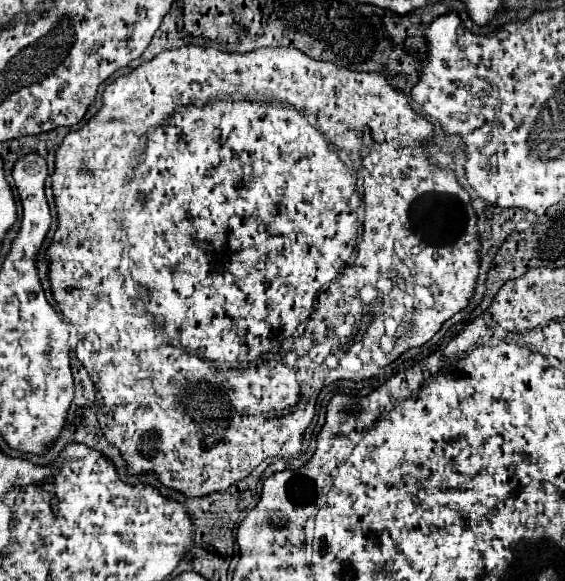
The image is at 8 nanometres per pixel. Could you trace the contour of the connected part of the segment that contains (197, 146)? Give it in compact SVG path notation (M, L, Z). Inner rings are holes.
M188 44L188 46L182 46L182 48L176 48L176 50L164 50L164 52L160 52L160 54L158 54L158 56L156 56L156 58L152 58L152 60L150 60L150 62L144 62L144 64L140 64L140 66L138 66L138 68L134 68L134 70L132 70L132 72L130 72L130 74L124 74L124 76L118 76L118 78L116 78L116 80L114 80L114 82L112 82L112 84L110 84L110 86L106 86L106 90L104 90L104 104L102 104L102 108L100 108L100 112L98 112L98 114L96 114L96 116L94 116L94 118L90 118L90 120L88 120L88 122L86 122L86 124L84 124L84 126L82 126L82 128L80 128L80 130L76 130L76 132L68 132L68 134L66 134L66 136L64 136L64 142L62 142L62 144L60 144L60 148L58 148L58 150L56 150L56 170L54 170L54 174L52 174L52 190L54 190L54 202L56 202L56 212L58 212L58 228L56 228L56 234L54 234L54 238L52 238L52 242L50 242L50 246L48 246L48 250L46 250L46 258L48 258L48 282L50 282L50 290L52 290L52 296L54 296L54 300L56 300L56 304L58 304L58 308L60 308L60 310L62 310L62 314L64 314L64 316L66 316L66 318L68 318L68 320L70 320L70 322L72 322L72 324L76 324L76 326L78 326L78 328L76 328L76 330L78 330L78 334L80 334L80 340L78 340L78 346L76 346L76 356L78 356L78 360L80 360L80 362L82 362L82 364L84 364L84 368L86 368L86 370L88 370L88 374L90 374L90 378L92 378L92 380L96 380L96 390L98 390L98 394L100 394L100 396L102 396L102 408L100 408L100 410L98 410L98 424L100 424L100 428L102 428L102 432L104 432L104 438L106 438L106 440L108 440L108 442L110 442L110 444L112 444L112 446L116 446L116 448L118 448L118 450L120 450L120 456L122 456L122 460L124 460L124 464L126 464L126 472L128 472L128 474L150 474L150 472L152 472L152 474L154 474L154 476L156 476L156 478L158 478L158 480L160 480L160 484L164 484L164 486L166 486L166 488L172 488L172 490L178 490L178 492L182 492L182 494L184 494L184 496L188 496L188 498L202 498L202 496L208 496L208 494L212 494L212 492L218 492L218 490L226 490L226 488L230 488L230 486L232 486L232 484L234 484L234 482L238 482L238 480L242 480L242 478L246 478L246 476L248 476L248 474L250 474L250 472L252 472L252 470L254 470L254 468L256 468L256 466L258 466L258 464L260 464L260 462L262 462L262 460L264 460L264 458L276 458L276 456L278 456L278 458L290 458L290 456L294 456L294 454L298 454L298 452L300 452L300 448L302 448L302 440L304 440L304 434L306 434L306 430L308 430L308 426L310 426L310 422L312 422L312 418L314 418L314 415L315 415L315 413L316 413L316 410L315 410L315 404L316 404L316 398L318 398L318 392L320 392L320 391L321 391L321 390L322 390L322 388L323 388L323 387L324 387L324 386L325 386L325 385L329 385L329 384L331 384L331 383L333 383L333 382L334 382L334 381L336 381L336 380L349 380L349 381L354 381L354 382L358 382L358 381L361 381L361 380L365 380L365 379L369 379L369 378L371 378L371 377L374 377L374 376L376 376L376 375L377 375L377 374L378 374L378 373L379 373L379 372L380 372L380 371L381 371L381 370L382 370L382 369L383 369L383 368L384 368L384 367L386 367L386 366L387 366L387 365L389 365L389 364L391 364L391 363L392 363L392 362L394 362L394 361L395 361L395 360L396 360L396 359L397 359L397 358L398 358L398 356L400 356L400 354L402 354L402 353L404 353L404 352L406 352L406 350L408 350L408 348L416 348L416 347L420 347L420 346L422 346L422 344L426 344L426 342L428 342L428 340L430 340L430 338L432 338L432 336L434 336L434 334L436 334L436 332L438 332L438 330L440 330L440 326L442 326L442 324L444 324L444 322L446 322L446 320L448 320L448 318L452 318L452 316L454 316L454 314L456 314L456 312L460 312L460 310L464 310L464 308L466 308L466 306L468 306L468 304L470 304L470 300L472 300L472 296L474 296L474 290L476 290L476 282L478 282L478 272L480 272L480 234L478 234L478 226L476 226L476 224L478 224L478 216L476 216L476 212L474 212L474 208L472 208L472 202L470 202L470 196L468 196L468 192L466 192L466 190L464 190L464 188L462 188L462 186L460 186L460 184L458 184L458 180L456 180L456 174L454 174L454 164L448 164L448 166L438 166L438 164L434 164L434 162L430 162L430 160L428 160L428 156L426 156L426 154L424 154L424 152L422 152L422 146L424 146L424 144L426 144L426 142L428 142L428 140L430 140L430 138L432 138L432 136L434 136L434 124L430 124L430 122L428 122L428 120L426 120L426 118L424 118L424 116L420 116L420 114L416 114L416 112L414 112L414 110L412 110L412 108L410 108L410 104L408 104L408 96L406 96L406 94L404 94L404 92L400 92L400 90L394 90L394 88L392 88L392 86L390 86L390 84L388 84L388 80L386 80L386 78L384 78L384 76L380 76L380 74L370 74L370 72L352 72L352 70L348 70L348 68L342 68L342 66L338 66L338 64L334 64L334 62L328 62L328 60L316 60L316 58L310 58L310 56L308 56L308 54L304 54L304 52L300 52L300 50L296 50L296 48L292 48L292 46L276 46L276 48L258 48L258 50L252 50L252 52L246 52L246 54L228 54L228 52L222 52L222 50L218 50L218 48L204 48L204 46L196 46L196 44ZM226 94L230 94L230 98L254 98L254 100L258 100L258 102L254 102L254 100L214 100L214 98L226 98ZM280 102L286 102L286 104L292 104L292 106L298 106L298 110L302 110L302 112L304 112L304 114L308 114L308 116L310 116L310 118L312 118L312 120L316 120L316 128L318 128L318 130L320 130L320 132L322 132L322 134L324 134L324 136L322 136L322 134L320 134L320 132L318 132L318 130L316 130L316 128L314 128L314 126L310 126L310 124L308 124L308 120L306 120L306 116L304 116L304 114L302 114L302 112L298 112L298 110L296 110L296 108L292 108L292 106L286 106L286 104L280 104ZM330 142L334 142L334 144L336 144L336 146L338 146L338 148L342 148L342 152L346 152L346 160L348 160L348 162L352 162L352 164L354 164L354 166L356 166L356 168L358 168L358 172L360 172L360 176L362 176L362 182L364 182L364 222L362 222L362 236L360 236L360 242L358 242L358 228L360 228L360 224L358 224L358 214L356 214L356 210L358 210L358 206L360 206L360 204L362 204L362 196L360 196L360 192L358 192L358 188L356 188L356 180L358 180L358 178L356 178L356 172L354 172L354 170L350 170L350 168L348 168L348 166L346 166L346 164L344 164L344 162L342 162L342 160L340 160L340 158L338 158L338 154L336 154L336 150L334 150L334 146L332 146L332 144L330 144ZM412 236L414 236L414 238L416 238L416 242L414 242L414 246L412 246L412 242L406 242L406 240L412 240ZM328 282L331 282L331 283L330 283L330 285L329 285L329 287L328 287L328 289L327 289L327 290L326 290L326 293L325 293L325 291L323 291L323 292L322 292L322 288L324 288L324 286L326 286L326 284L328 284ZM366 285L373 285L373 286L374 286L374 287L375 287L375 288L376 288L376 289L377 289L377 290L378 290L378 291L379 291L379 293L380 293L380 294L382 294L382 295L384 295L384 301L383 301L383 303L382 303L382 307L381 307L381 310L380 310L380 311L379 311L379 312L378 312L378 313L377 313L377 314L376 314L376 315L375 315L375 316L374 316L374 322L371 322L371 323L370 323L370 325L369 325L369 326L368 326L368 332L366 332L366 336L363 336L363 339L362 339L362 342L361 342L361 343L353 343L353 344L352 344L352 345L351 345L351 346L348 346L348 347L347 347L347 346L344 346L344 347L343 347L343 348L341 348L341 349L339 349L339 346L338 346L338 345L339 345L339 344L340 344L340 342L339 342L339 340L338 340L338 336L337 336L337 335L336 335L336 332L335 332L335 330L334 330L334 328L335 328L335 327L336 327L336 326L337 326L337 325L338 325L338 324L339 324L339 323L343 323L343 332L347 332L347 338L348 338L348 336L351 336L351 335L352 335L352 334L353 334L353 326L354 326L354 324L355 324L355 321L356 321L356 319L355 319L355 317L354 317L354 314L353 314L353 311L352 311L352 309L351 309L351 308L350 308L350 307L351 307L351 306L350 306L350 305L351 305L351 303L350 303L350 304L347 304L347 302L348 302L348 301L349 301L349 299L354 299L354 298L355 298L355 297L356 297L356 295L357 295L357 293L358 293L358 291L359 291L359 290L360 290L360 289L361 289L361 288L362 288L362 287L363 287L363 286L366 286ZM308 316L310 316L310 317L309 317L309 319L308 319L308 322L307 322L307 326L306 326L306 329L307 329L307 330L306 330L306 329L305 329L305 332L304 332L304 334L303 334L303 335L302 335L302 336L300 336L300 337L298 337L298 338L295 338L295 339L294 339L294 346L295 346L295 347L294 347L294 349L293 349L293 350L292 350L292 351L290 351L290 352L288 352L288 353L284 353L284 354L281 354L281 352L280 352L280 353L279 353L279 354L280 354L280 356L270 356L270 358L268 358L268 364L264 364L264 362L262 362L262 364L258 364L258 366L248 366L248 364L252 364L252 362L254 362L254 360L258 360L258 358L260 358L260 356L264 356L264 354L270 354L270 352L278 352L278 350L280 350L280 346L282 346L282 344L280 344L280 340L284 340L284 338L290 338L290 336L292 336L292 334L294 334L294 332L296 332L296 328L298 328L298 326L300 326L300 324L302 324L302 322L304 322L304 320L306 320L306 318L308 318ZM218 362L228 362L228 364L232 364L232 366L234 366L234 368L244 368L244 370L220 370L220 368L218 368Z

